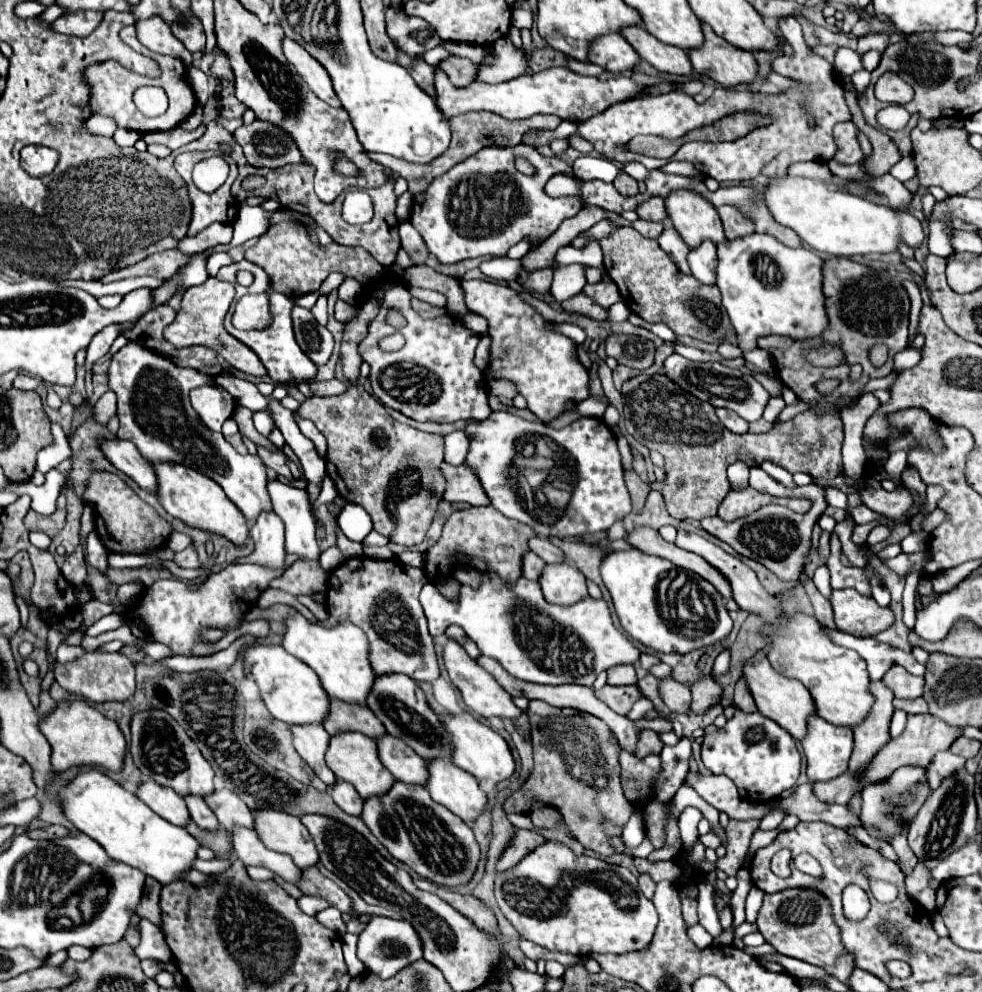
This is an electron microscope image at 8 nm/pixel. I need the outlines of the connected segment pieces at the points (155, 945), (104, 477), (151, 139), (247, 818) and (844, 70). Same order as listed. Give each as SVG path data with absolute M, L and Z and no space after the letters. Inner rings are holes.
M142 919L142 937L140 937L140 945L134 949L136 955L140 959L160 959L160 961L168 961L170 959L170 947L166 945L160 929L150 923L148 919Z
M94 473L84 491L84 501L94 503L96 521L102 519L106 525L106 533L120 545L108 547L108 551L116 553L140 553L148 547L160 549L168 539L172 527L148 505L144 503L118 475L114 473Z
M204 125L198 127L196 131L182 131L182 129L172 129L172 131L156 131L156 133L138 133L140 139L144 139L148 145L150 143L160 143L160 145L166 145L168 149L176 151L180 149L182 145L190 143L192 139L198 139L200 135L204 133Z
M226 789L214 791L204 801L214 811L214 815L218 817L218 821L224 829L230 829L230 827L236 827L236 825L254 829L252 811L246 807L246 803L242 803L238 797L234 797L232 791L226 791Z
M838 49L836 51L836 61L834 61L834 69L838 71L838 75L852 75L854 71L862 69L860 63L860 55L852 49Z

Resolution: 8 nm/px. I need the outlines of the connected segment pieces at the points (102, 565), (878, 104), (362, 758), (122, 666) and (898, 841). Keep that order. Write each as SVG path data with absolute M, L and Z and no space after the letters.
M90 531L90 535L88 535L88 561L96 569L100 569L100 573L104 577L108 577L106 575L106 569L108 569L108 551L102 545L102 541L100 541L100 537L98 537L96 531Z
M866 87L864 95L862 95L862 97L858 97L858 103L860 103L860 109L862 109L862 113L864 113L866 123L878 129L880 125L878 125L878 121L876 121L876 113L878 113L882 107L886 107L886 105L874 97L872 87Z
M342 733L332 737L326 753L326 763L338 779L352 783L364 799L384 795L392 789L392 783L396 783L396 779L392 779L392 773L380 763L380 757L376 755L376 741L360 733Z
M88 651L84 657L70 661L66 665L56 663L54 669L56 681L60 687L64 687L68 693L86 699L90 703L106 703L106 701L128 701L136 691L136 679L134 679L134 663L120 655L120 653L98 653Z
M904 829L902 835L896 835L896 837L894 837L892 847L894 847L896 855L898 855L898 861L896 861L896 863L900 865L900 869L904 871L904 875L912 875L918 859L916 859L916 855L910 851L910 847L908 847L908 843L906 843L906 831L908 831L908 829Z

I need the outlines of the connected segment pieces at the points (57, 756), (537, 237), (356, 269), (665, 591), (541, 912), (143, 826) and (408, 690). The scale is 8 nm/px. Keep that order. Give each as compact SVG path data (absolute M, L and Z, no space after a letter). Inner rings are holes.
M72 701L68 709L56 707L50 715L42 717L40 731L46 735L52 745L52 765L56 771L64 771L70 767L98 767L108 771L122 771L124 755L126 755L126 739L112 719L100 715L86 701Z
M518 145L516 147L484 147L476 155L468 157L466 161L454 165L448 173L436 177L428 191L414 199L410 223L420 231L422 239L426 241L426 247L430 253L438 257L442 263L456 263L470 257L482 257L482 255L506 255L506 251L516 245L522 237L530 237L532 243L548 239L558 225L574 217L580 211L580 199L576 197L548 197L544 193L544 185L550 175L556 173L568 173L572 175L572 167L566 165L558 157L542 157L534 147L530 145ZM516 159L528 159L536 173L524 175L516 169Z
M296 223L272 225L258 239L258 243L246 251L246 259L262 267L270 275L272 287L292 299L298 299L300 295L316 291L320 283L334 271L346 277L354 277L360 283L372 283L382 275L380 263L376 263L376 259L372 259L372 255L368 255L362 247L344 247L338 243L332 243L326 247L314 245L310 243L304 227L298 227Z
M630 549L630 551L612 551L600 567L604 585L608 587L612 601L614 601L614 609L616 615L620 619L620 625L624 627L624 631L644 643L646 647L660 651L660 653L680 653L686 655L690 651L696 649L706 649L722 639L726 639L732 631L732 619L728 615L728 609L724 605L722 595L716 591L716 587L712 587L712 583L708 583L706 579L700 579L700 575L676 567L672 561L662 559L662 557L654 557L654 555L646 555L640 553L638 549Z
M552 841L534 849L516 867L498 873L494 893L504 917L518 929L524 939L550 951L562 951L578 957L642 949L651 942L659 922L654 903L644 897L644 893L638 889L638 879L628 869L610 865L596 857L576 857L566 845Z
M98 769L80 773L60 791L60 799L66 817L76 825L78 831L98 841L112 859L140 869L162 885L182 881L182 875L188 873L196 861L200 843L188 835L184 827L176 827L156 815L136 795L122 789Z
M378 675L368 695L368 707L384 723L388 735L402 739L422 759L452 759L452 743L448 739L448 731L444 731L440 717L426 703L424 691L408 675Z

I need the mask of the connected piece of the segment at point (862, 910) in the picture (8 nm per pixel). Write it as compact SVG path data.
M848 885L842 895L842 909L848 921L862 921L870 909L866 893L860 891L858 885Z

